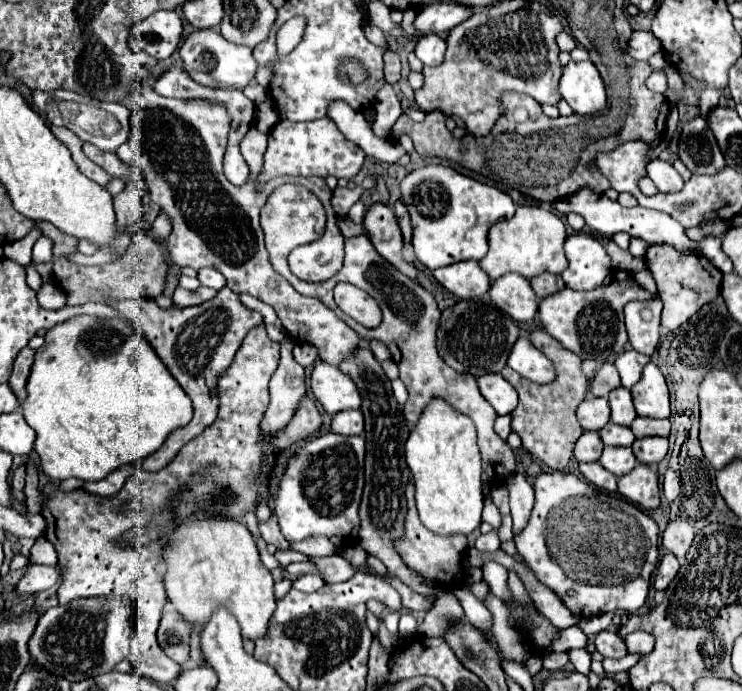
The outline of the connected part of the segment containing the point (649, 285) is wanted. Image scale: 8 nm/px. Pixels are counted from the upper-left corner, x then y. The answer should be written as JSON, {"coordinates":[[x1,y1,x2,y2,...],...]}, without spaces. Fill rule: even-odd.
{"coordinates":[[644,269,641,272,638,272,634,275,634,280,643,288,648,290,651,293,655,293,657,291,656,283,649,272,649,270]]}

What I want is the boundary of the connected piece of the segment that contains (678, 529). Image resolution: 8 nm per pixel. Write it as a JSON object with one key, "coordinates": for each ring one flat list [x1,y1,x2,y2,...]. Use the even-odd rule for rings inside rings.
{"coordinates":[[677,520,677,522,669,522,661,542,669,552,673,552,679,560,683,560,693,542,693,536,695,536,695,528,689,522]]}

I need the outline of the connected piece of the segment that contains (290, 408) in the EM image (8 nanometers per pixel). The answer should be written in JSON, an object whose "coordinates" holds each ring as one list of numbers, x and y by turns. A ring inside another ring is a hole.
{"coordinates":[[281,340,281,362,277,372,271,378,271,404,263,416,263,434,271,436,279,428,283,428,289,418,293,416,301,396,306,395,306,373,303,366,299,366,293,356,293,340]]}

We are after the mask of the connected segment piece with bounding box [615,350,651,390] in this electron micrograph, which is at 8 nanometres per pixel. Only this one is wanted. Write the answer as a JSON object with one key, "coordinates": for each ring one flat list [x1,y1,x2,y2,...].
{"coordinates":[[627,350,627,352,623,352,623,354,617,356,615,366,617,366,619,374,621,374,621,384,623,384,627,390,631,390,631,388,639,382,641,372,643,372,643,368,645,368,645,364,647,364,649,360,651,360,649,356,639,354,639,352,635,352,635,350]]}

